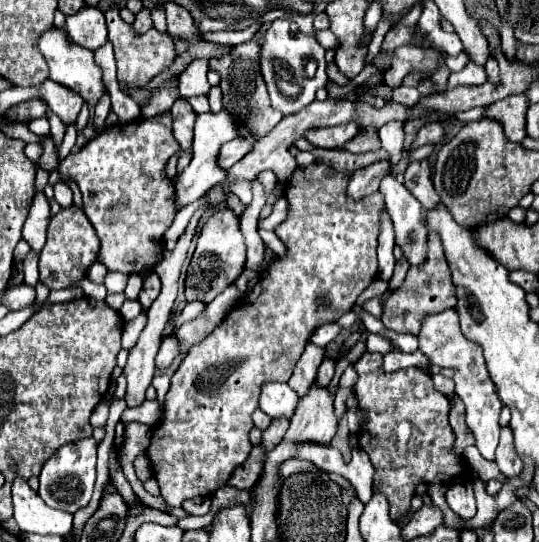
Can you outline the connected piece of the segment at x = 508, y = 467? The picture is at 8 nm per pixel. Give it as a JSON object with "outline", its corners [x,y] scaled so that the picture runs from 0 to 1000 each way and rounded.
{"outline":[[[948,786],[929,790],[929,812],[926,812],[926,823],[922,823],[922,834],[918,834],[918,852],[929,867],[929,875],[941,878],[941,882],[963,875],[963,867],[970,863],[970,856],[963,852],[963,841],[955,838]]]}

